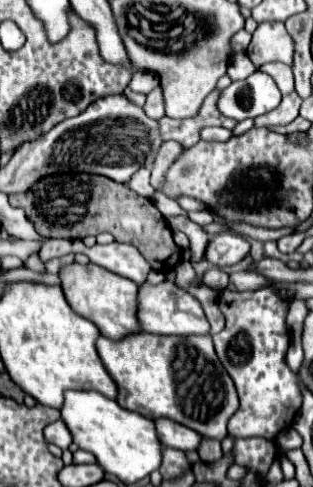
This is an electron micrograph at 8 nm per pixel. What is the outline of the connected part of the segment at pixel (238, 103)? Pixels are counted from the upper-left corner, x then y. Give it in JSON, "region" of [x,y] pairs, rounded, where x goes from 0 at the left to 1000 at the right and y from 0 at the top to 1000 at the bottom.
{"region":[[[812,146],[780,166],[748,166],[703,195],[696,224],[754,248],[812,244],[882,224],[901,207],[901,191],[875,162],[837,146]]]}

